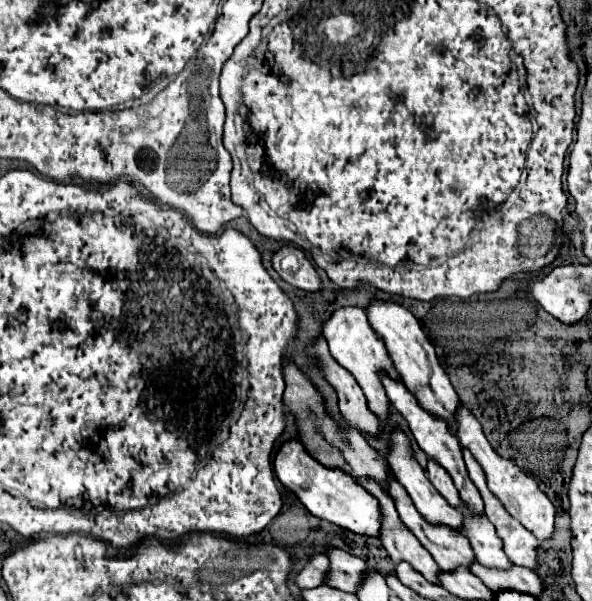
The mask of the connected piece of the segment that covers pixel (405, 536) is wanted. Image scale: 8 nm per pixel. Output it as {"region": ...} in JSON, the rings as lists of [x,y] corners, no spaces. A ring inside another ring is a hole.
{"region":[[[358,477],[356,481],[370,495],[374,495],[380,501],[380,521],[382,521],[380,541],[382,541],[384,549],[388,551],[388,555],[392,557],[392,561],[394,563],[408,561],[428,581],[438,583],[438,579],[436,579],[436,573],[438,573],[436,561],[432,559],[432,555],[428,555],[428,551],[424,551],[424,547],[412,535],[412,531],[408,531],[408,527],[404,527],[404,523],[400,523],[394,501],[384,491],[384,487],[380,487],[380,483],[376,479],[372,479],[372,477]]]}

